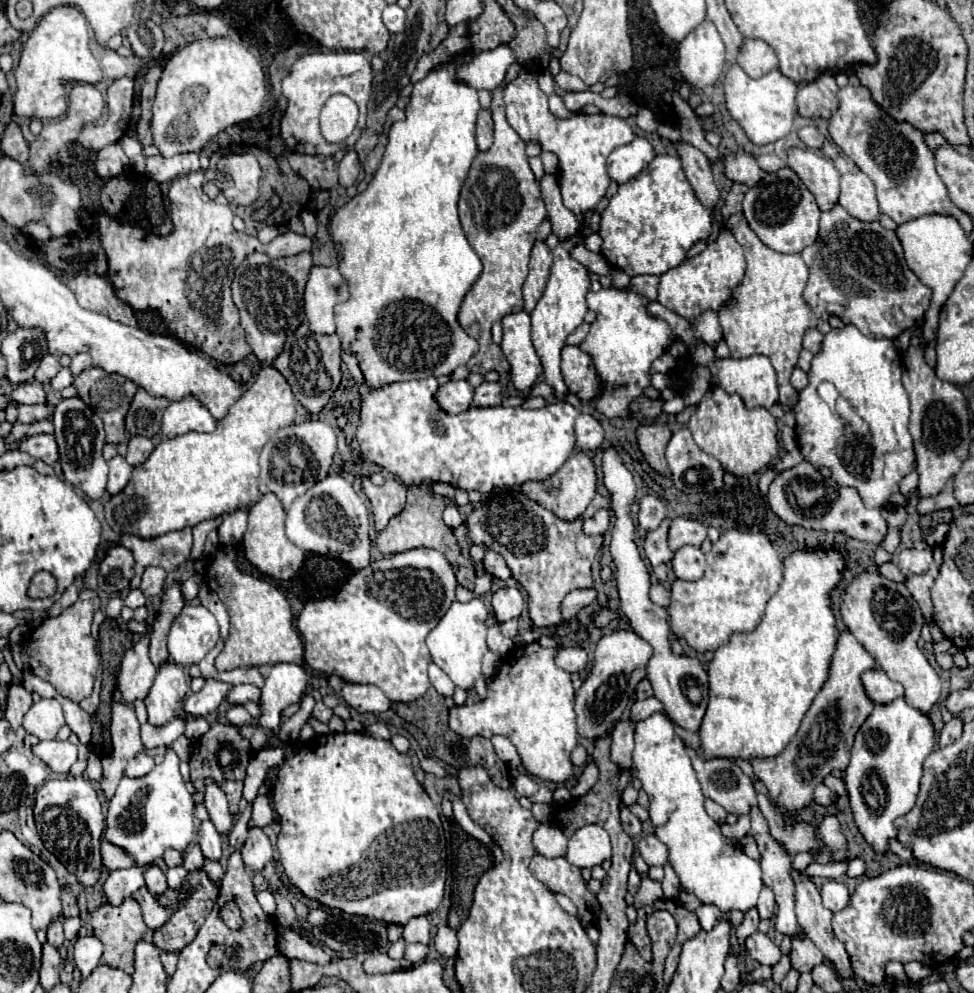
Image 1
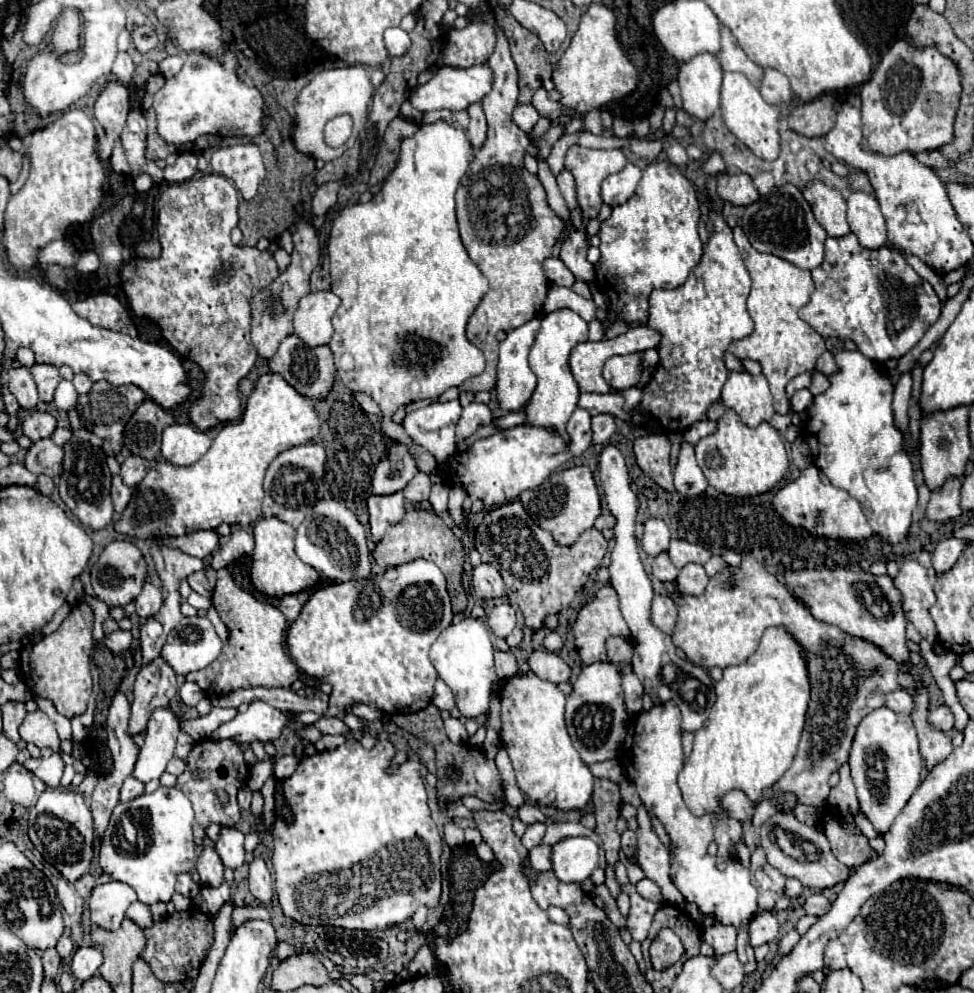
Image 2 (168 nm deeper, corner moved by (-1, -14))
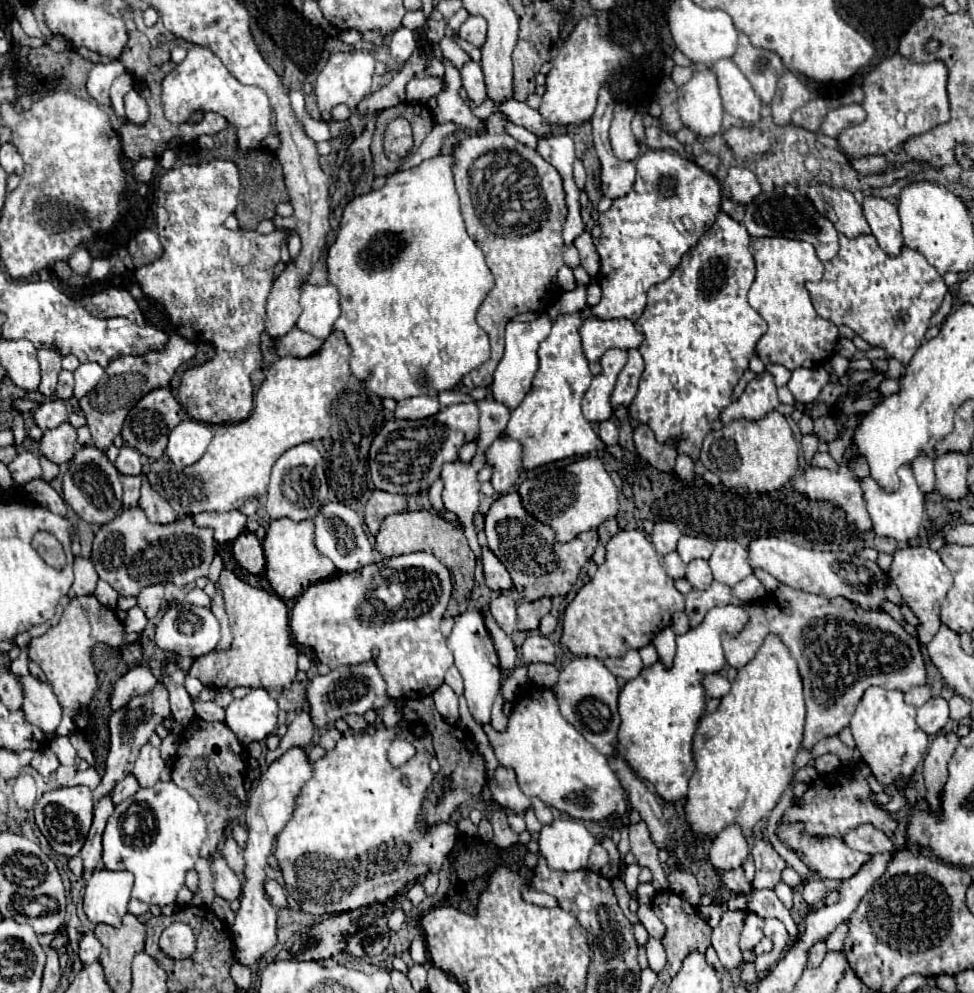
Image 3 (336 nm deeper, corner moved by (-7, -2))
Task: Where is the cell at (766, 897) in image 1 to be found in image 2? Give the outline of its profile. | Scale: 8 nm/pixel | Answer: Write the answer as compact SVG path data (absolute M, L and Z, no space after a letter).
M761 910L749 924L749 942L751 946L773 942L777 938L777 932L779 932L779 924L775 914L769 910Z

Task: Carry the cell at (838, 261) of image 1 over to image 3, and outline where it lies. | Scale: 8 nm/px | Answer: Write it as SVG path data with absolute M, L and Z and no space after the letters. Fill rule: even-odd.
M839 234L839 244L841 244L839 254L833 260L825 262L823 278L819 282L805 284L811 294L817 314L825 320L831 320L837 326L841 326L841 324L849 326L851 330L857 332L857 336L861 336L869 344L887 350L889 358L897 358L899 362L907 364L911 360L911 356L915 354L915 350L923 344L925 332L929 328L929 318L941 306L943 296L947 294L945 282L941 280L937 270L919 252L915 252L911 248L903 248L899 256L891 258L879 248L879 244L873 236L845 238L843 234ZM909 334L915 338L915 342L903 342L903 338Z

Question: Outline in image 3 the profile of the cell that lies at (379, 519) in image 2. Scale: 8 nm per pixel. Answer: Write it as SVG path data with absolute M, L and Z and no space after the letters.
M375 490L365 506L365 524L367 524L371 534L377 534L385 516L399 514L405 510L407 510L407 496L387 494L387 492Z

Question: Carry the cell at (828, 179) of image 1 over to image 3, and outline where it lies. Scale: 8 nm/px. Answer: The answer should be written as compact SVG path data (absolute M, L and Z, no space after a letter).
M811 186L807 192L813 206L823 214L837 232L845 234L847 238L857 238L863 234L871 234L867 220L863 218L863 208L857 204L853 194L845 188L833 190L829 186Z

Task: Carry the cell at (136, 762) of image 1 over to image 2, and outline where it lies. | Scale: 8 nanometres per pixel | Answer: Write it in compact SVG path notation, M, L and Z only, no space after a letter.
M129 776L121 786L121 802L129 802L129 800L141 796L143 792L145 792L145 784L137 782L137 778Z

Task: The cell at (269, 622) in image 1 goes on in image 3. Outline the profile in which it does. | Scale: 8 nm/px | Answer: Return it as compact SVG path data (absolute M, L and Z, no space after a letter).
M223 570L219 586L225 598L225 610L233 630L233 646L227 652L211 652L193 660L189 676L195 676L207 688L265 688L283 692L292 686L297 674L297 646L291 638L289 614L285 602L261 588L241 582L233 572Z

